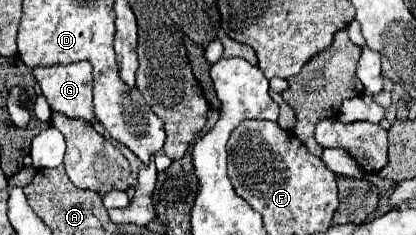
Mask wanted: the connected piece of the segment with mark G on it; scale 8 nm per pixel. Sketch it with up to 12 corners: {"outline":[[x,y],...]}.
{"outline":[[88,61],[36,67],[52,111],[96,123]]}

